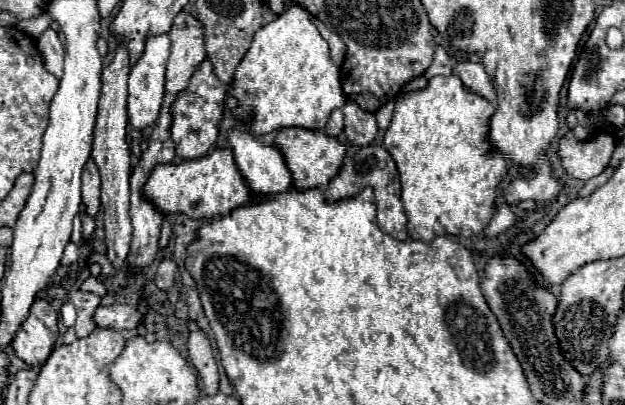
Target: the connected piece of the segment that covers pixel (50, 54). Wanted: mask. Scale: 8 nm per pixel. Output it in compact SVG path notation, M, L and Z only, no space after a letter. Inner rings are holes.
M53 29L43 31L43 35L39 37L39 43L37 43L37 49L39 49L41 57L43 57L45 69L49 73L53 73L55 77L61 77L63 75L65 49L63 49L63 43L59 41L59 35Z

